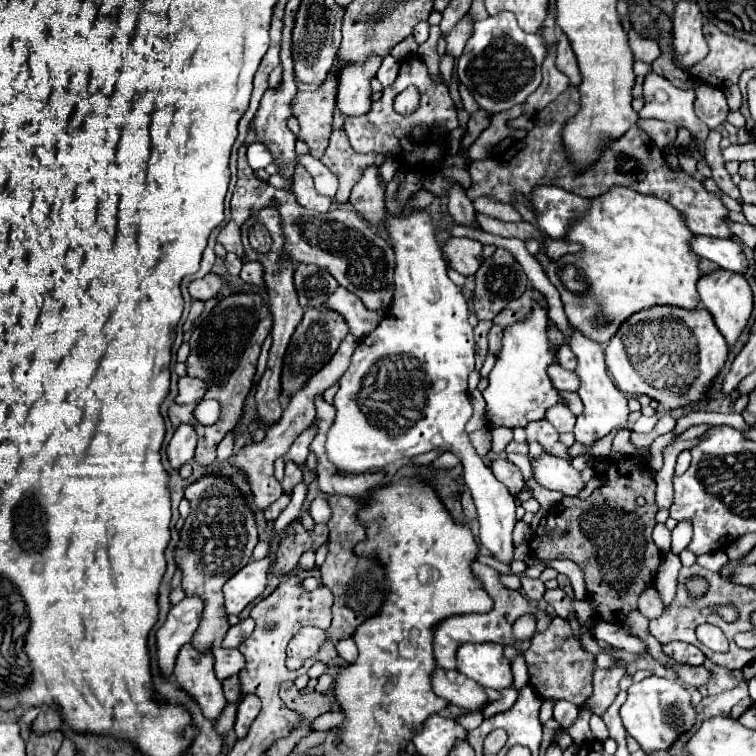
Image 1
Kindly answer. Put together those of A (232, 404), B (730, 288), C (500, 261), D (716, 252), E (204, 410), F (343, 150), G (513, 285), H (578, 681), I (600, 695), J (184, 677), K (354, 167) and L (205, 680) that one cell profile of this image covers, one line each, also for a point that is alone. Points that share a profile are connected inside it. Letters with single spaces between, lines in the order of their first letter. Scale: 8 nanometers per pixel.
A
B
C G
D
E
F K
H
I
J L

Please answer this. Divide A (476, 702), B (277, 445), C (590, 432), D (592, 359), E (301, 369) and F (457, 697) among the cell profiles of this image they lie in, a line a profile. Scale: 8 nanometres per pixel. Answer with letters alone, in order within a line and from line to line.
A F
B
C D
E

